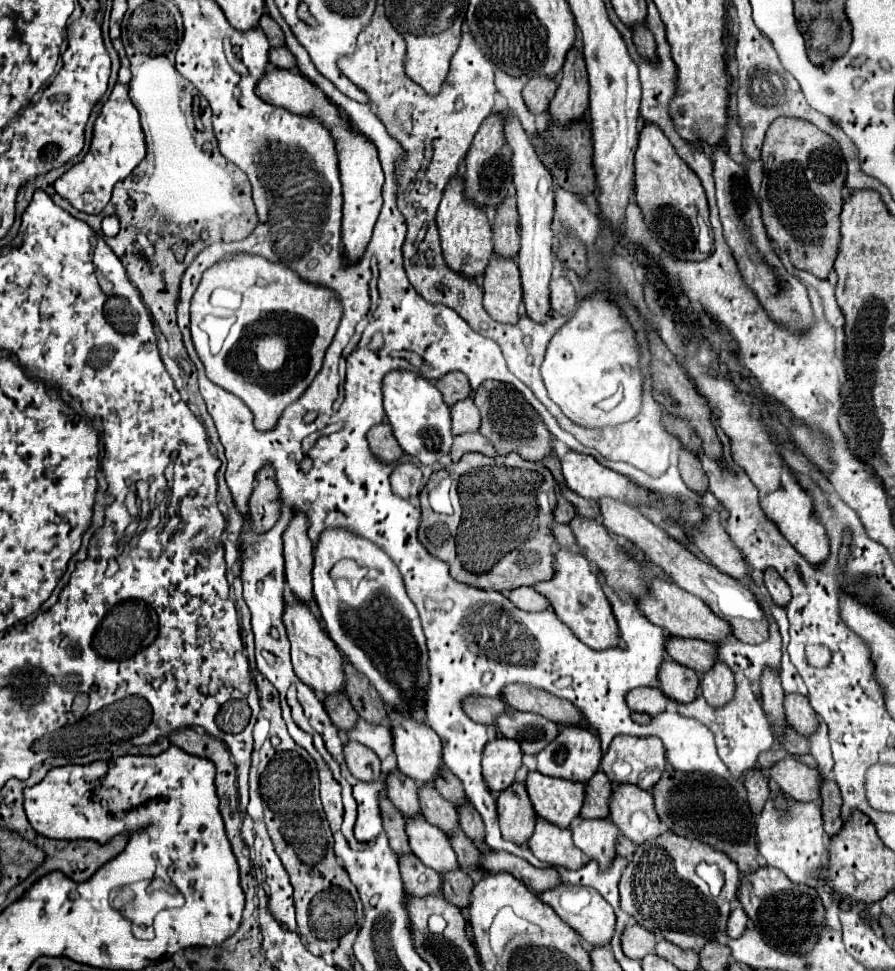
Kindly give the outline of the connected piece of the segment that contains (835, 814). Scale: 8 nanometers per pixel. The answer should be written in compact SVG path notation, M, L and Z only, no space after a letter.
M823 780L821 786L821 812L823 812L823 822L825 822L825 832L827 836L837 836L837 832L841 832L843 828L843 820L841 820L841 792L835 786L835 782Z

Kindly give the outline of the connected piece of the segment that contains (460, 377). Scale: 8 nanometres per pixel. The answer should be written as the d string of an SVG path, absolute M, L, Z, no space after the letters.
M449 372L449 374L441 376L435 382L435 386L443 394L443 400L447 406L453 406L459 400L465 400L471 396L471 386L469 386L463 372Z

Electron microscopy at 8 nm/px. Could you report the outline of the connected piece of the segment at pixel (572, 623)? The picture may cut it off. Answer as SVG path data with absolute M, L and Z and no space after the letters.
M559 550L559 554L555 554L555 576L551 580L535 584L535 590L549 598L559 620L565 622L573 630L573 634L589 648L605 650L605 648L615 648L619 644L621 636L619 636L619 628L611 610L611 604L607 596L603 594L603 588L595 570L587 562L587 558L583 558L581 554Z

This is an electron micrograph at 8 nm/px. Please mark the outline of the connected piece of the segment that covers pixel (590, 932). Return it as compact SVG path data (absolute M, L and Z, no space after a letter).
M561 884L553 890L547 890L543 892L539 898L543 898L545 904L549 904L563 922L567 922L571 928L575 928L583 940L589 944L589 946L607 946L615 934L615 912L613 908L601 898L601 894L593 888L581 888L581 886L571 886L571 884Z

